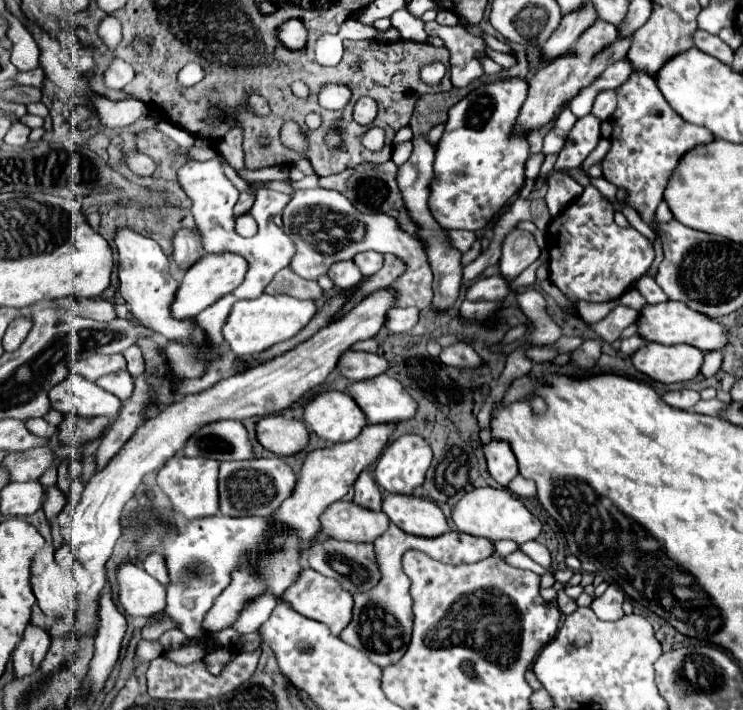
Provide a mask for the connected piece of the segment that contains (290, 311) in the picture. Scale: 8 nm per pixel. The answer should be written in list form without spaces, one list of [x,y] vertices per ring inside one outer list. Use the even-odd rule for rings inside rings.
[[[263,292],[255,300],[239,300],[233,306],[227,318],[227,324],[223,326],[223,336],[235,354],[247,356],[259,350],[267,350],[273,344],[295,336],[303,326],[307,326],[307,322],[313,318],[315,312],[317,312],[317,306],[313,300],[297,300],[283,294],[271,296]]]

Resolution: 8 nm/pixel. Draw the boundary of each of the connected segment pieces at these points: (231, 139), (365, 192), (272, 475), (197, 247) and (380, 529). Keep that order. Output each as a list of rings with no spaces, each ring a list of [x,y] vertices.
[[[231,128],[223,140],[217,144],[217,150],[225,156],[225,160],[231,164],[233,170],[243,170],[243,150],[241,150],[243,132],[239,128]]]
[[[391,160],[385,164],[361,164],[351,174],[341,172],[341,174],[331,174],[325,178],[319,178],[319,186],[327,188],[327,190],[341,192],[363,214],[389,214],[389,216],[393,216],[399,222],[399,226],[405,228],[405,232],[409,232],[407,226],[413,226],[413,222],[407,218],[407,210],[403,210],[403,200],[399,198],[399,188],[395,182],[395,170],[397,170],[397,166]]]
[[[255,458],[247,462],[223,462],[219,470],[221,514],[225,516],[271,516],[295,488],[293,470],[279,458]]]
[[[181,228],[173,238],[173,254],[171,260],[181,268],[191,268],[203,256],[203,242],[197,230]]]
[[[337,500],[321,518],[323,530],[317,540],[339,538],[349,542],[375,542],[391,524],[385,512],[367,510],[355,502]]]

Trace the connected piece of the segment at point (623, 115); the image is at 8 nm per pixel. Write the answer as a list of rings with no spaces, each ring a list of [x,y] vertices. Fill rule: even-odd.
[[[635,70],[617,92],[617,110],[611,118],[611,150],[603,160],[603,178],[617,188],[627,190],[625,204],[635,208],[645,224],[653,224],[655,210],[663,200],[663,190],[671,172],[679,164],[681,156],[699,146],[715,140],[711,130],[685,122],[663,98],[653,76],[645,70]]]

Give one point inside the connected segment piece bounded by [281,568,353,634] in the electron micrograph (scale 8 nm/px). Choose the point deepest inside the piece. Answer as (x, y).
(315, 596)

